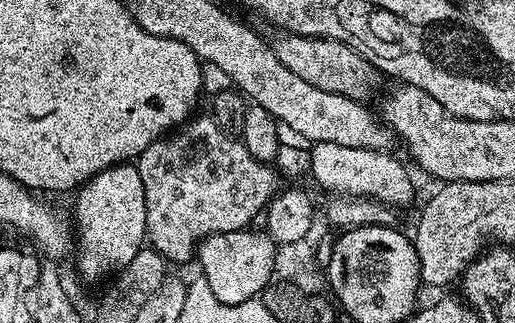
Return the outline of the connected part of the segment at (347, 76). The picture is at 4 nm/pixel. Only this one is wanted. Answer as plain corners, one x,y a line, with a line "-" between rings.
285,31
277,34
272,44
276,59
293,71
304,83
312,83
312,87
320,87
320,91
332,91
336,95
351,97
354,101
369,102
369,97
378,89
378,84
384,81
383,74
368,59
364,59
352,47
327,37
301,37

